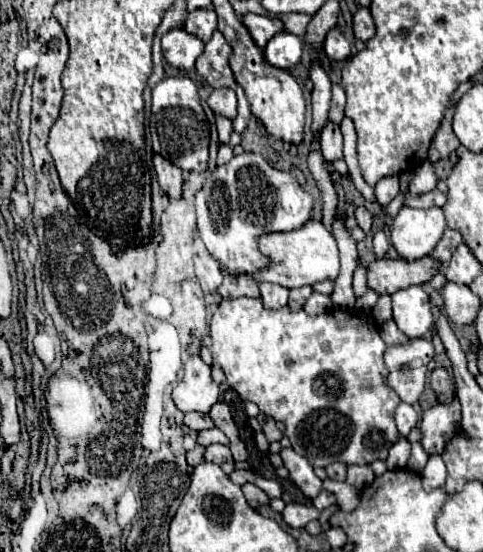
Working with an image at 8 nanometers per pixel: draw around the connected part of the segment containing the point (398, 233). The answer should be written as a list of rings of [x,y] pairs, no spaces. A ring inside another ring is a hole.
[[[403,206],[391,226],[391,244],[401,258],[413,262],[431,254],[445,230],[445,216],[441,208],[407,208]]]

